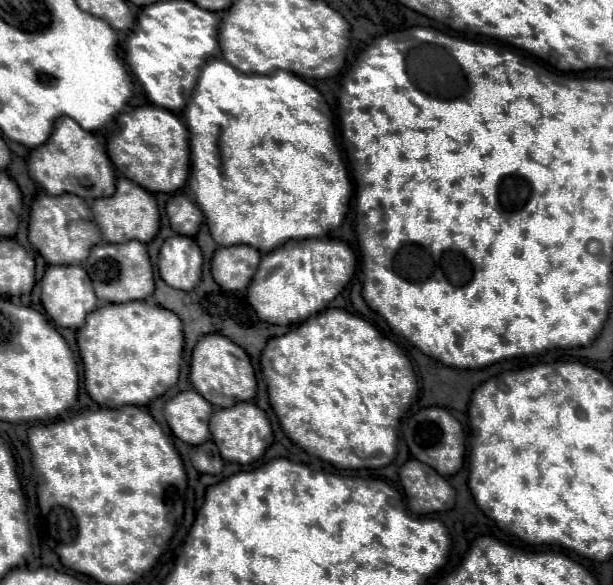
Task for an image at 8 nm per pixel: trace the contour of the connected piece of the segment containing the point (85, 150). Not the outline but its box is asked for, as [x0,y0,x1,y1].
[28,116,114,200]

